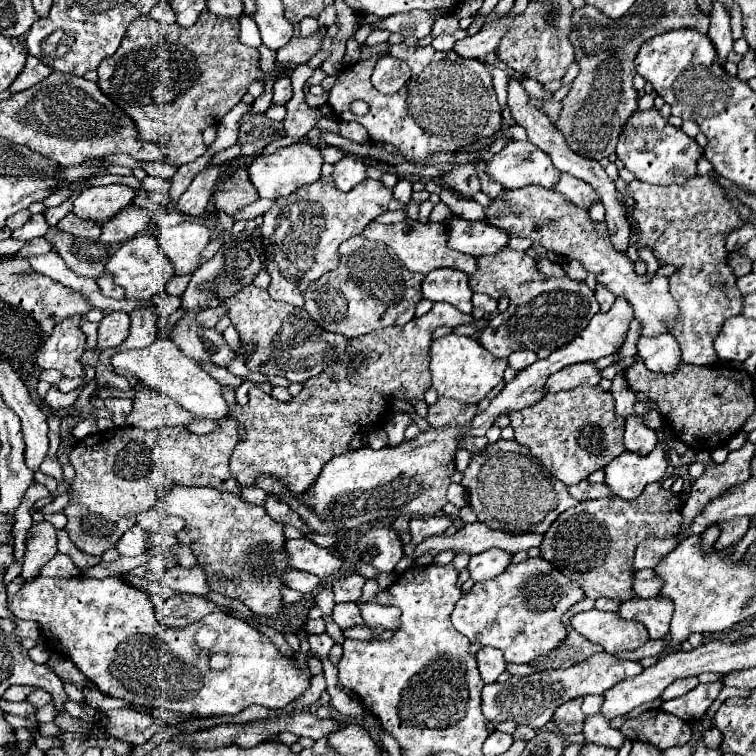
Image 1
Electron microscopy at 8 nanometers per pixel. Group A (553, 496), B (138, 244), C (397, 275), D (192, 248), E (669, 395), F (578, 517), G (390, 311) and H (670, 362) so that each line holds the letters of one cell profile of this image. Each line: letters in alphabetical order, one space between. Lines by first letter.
A
B
C G
D
E
F
H

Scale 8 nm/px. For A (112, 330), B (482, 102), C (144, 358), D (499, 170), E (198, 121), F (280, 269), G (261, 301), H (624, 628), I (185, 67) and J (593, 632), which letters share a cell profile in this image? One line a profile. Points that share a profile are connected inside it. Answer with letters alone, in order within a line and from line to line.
A
B
C
D
E I
F
G
H J

